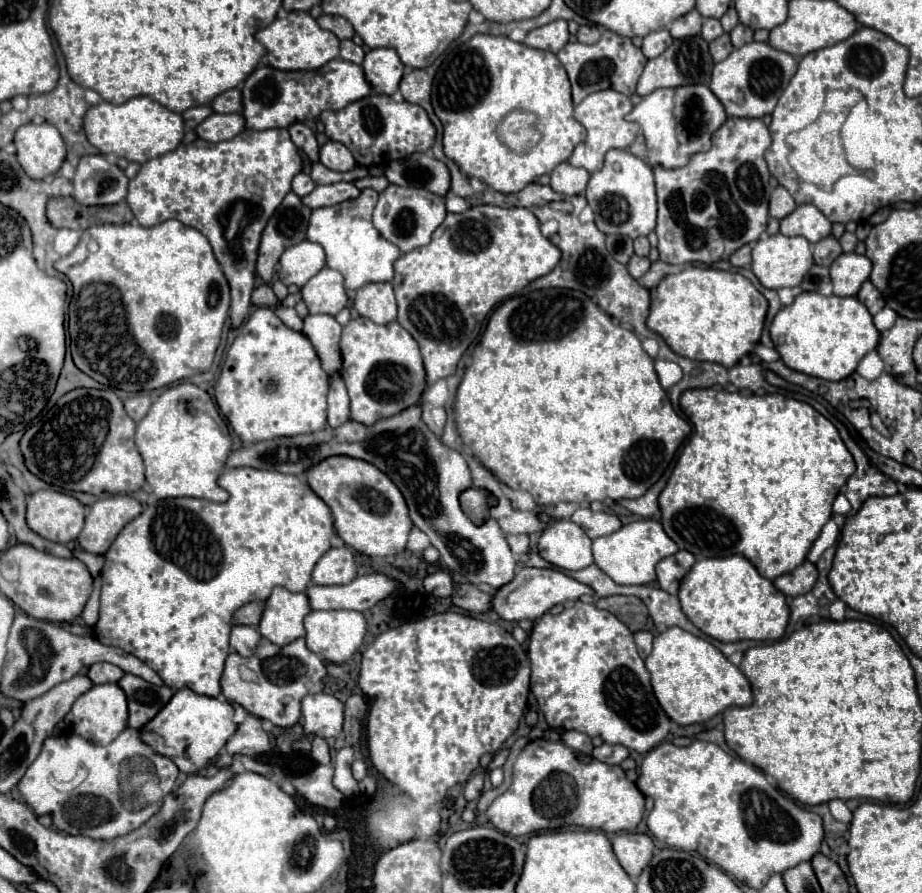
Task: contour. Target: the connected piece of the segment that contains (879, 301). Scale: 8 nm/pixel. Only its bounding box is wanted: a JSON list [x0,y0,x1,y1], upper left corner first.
[857,280,885,316]

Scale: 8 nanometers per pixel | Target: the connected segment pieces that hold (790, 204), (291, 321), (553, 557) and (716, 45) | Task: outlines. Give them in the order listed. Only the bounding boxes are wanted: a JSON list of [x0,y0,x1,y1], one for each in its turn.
[[769,186,797,220],[275,306,303,330],[539,520,593,571],[709,34,733,62]]

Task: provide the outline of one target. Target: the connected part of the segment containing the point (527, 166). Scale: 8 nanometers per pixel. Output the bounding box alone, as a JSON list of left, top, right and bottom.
[433,34,585,194]

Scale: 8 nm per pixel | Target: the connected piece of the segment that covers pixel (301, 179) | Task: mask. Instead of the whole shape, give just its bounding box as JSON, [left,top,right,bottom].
[293,172,315,198]

